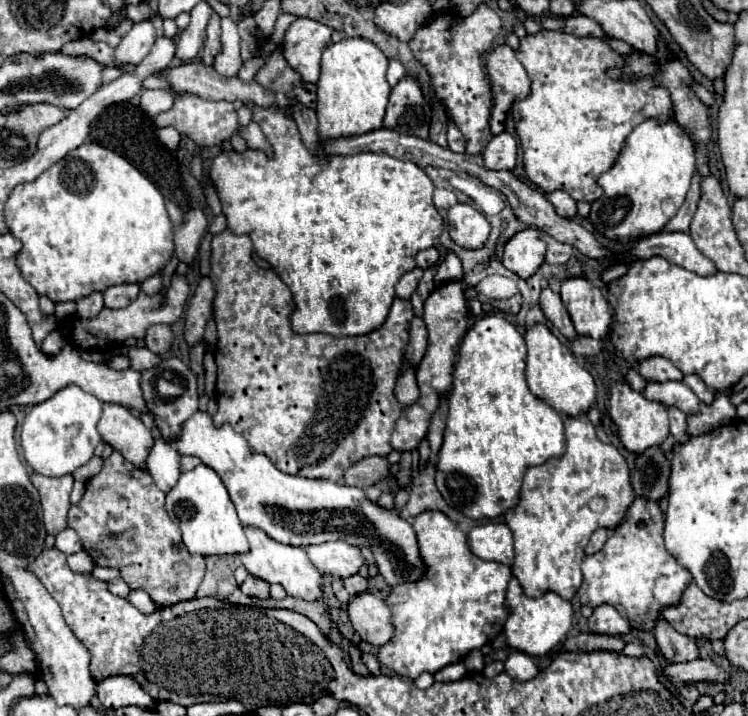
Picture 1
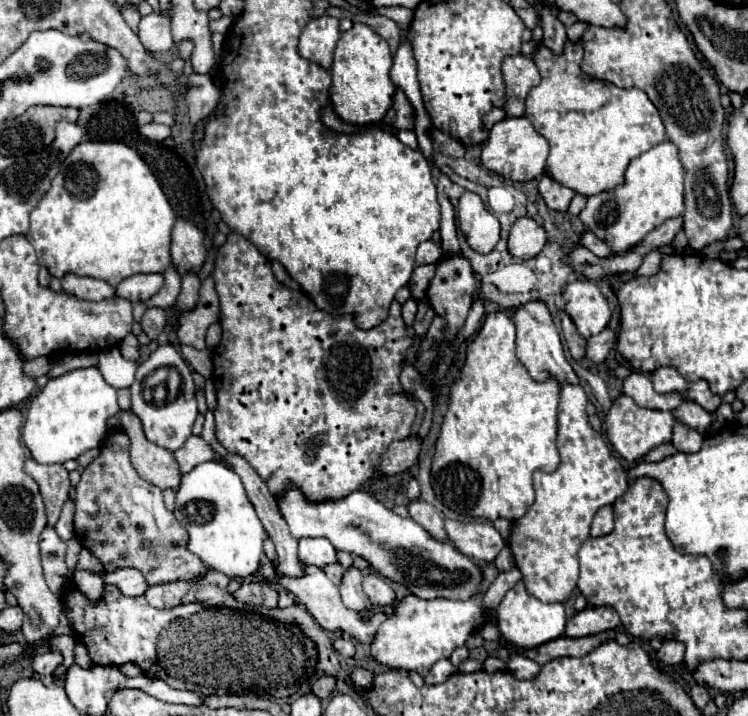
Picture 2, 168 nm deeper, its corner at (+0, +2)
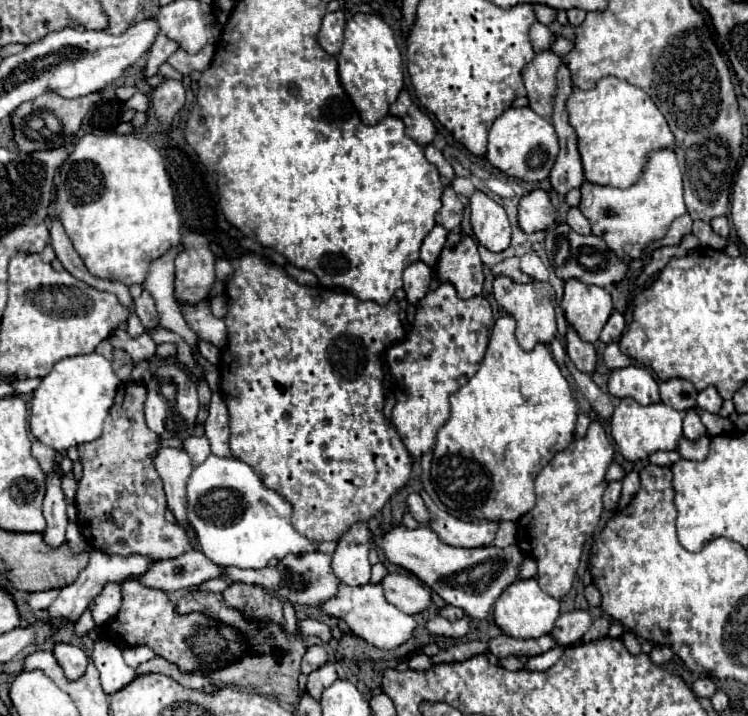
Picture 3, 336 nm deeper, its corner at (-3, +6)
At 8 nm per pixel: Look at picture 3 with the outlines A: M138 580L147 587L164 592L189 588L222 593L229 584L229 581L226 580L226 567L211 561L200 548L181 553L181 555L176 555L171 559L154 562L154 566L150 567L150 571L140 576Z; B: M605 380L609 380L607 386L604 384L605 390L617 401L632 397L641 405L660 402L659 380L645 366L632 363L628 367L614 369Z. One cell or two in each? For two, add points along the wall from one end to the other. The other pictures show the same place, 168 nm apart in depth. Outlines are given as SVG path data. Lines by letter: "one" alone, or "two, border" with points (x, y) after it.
A: two, border (225, 578), (209, 578), (194, 588)
B: one

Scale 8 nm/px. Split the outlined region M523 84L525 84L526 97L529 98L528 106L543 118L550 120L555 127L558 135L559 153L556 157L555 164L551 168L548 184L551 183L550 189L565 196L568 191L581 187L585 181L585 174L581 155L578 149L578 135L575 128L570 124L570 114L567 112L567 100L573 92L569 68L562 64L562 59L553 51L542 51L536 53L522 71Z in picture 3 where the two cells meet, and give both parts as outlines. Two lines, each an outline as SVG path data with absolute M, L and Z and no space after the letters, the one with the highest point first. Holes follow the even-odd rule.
M553 51L536 53L522 71L528 106L543 118L550 120L554 111L554 97L557 94L558 70L562 59Z
M562 64L558 70L557 94L554 97L554 111L550 121L558 135L559 153L551 168L548 184L550 189L565 196L568 191L581 187L585 174L578 149L578 135L570 124L567 100L573 92L569 68Z

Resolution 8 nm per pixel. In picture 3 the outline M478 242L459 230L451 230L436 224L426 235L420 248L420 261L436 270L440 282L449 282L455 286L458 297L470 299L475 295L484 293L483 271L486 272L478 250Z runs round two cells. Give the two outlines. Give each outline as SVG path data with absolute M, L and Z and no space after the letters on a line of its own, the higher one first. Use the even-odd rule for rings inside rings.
M436 224L431 232L426 235L423 244L420 248L420 261L423 261L425 265L429 265L432 269L436 268L436 263L443 250L443 246L447 240L447 234L450 233L445 227Z
M451 230L436 263L440 282L455 286L458 297L470 299L484 293L483 271L486 272L478 250L478 242L459 230Z

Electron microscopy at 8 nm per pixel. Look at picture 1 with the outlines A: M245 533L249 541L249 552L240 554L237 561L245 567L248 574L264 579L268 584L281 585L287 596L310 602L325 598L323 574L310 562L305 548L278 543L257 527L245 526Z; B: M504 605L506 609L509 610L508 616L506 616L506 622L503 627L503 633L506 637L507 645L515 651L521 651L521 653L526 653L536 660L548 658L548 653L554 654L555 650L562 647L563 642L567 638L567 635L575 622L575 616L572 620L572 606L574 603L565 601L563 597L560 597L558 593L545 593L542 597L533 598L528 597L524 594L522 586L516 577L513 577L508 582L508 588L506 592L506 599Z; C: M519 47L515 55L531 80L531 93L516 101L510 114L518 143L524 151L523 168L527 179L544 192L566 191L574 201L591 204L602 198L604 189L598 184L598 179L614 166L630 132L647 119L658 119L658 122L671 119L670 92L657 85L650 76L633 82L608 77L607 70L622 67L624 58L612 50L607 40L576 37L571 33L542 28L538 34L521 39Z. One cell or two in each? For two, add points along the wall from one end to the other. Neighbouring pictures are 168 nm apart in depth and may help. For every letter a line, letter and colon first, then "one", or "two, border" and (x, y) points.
A: one
B: one
C: one

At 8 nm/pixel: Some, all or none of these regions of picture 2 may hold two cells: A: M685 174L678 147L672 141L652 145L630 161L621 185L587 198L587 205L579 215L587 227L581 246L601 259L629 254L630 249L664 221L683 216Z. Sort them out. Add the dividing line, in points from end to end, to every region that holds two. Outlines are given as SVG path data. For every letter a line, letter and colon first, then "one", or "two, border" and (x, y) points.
A: two, border (587, 230), (591, 230), (614, 251), (629, 250)

